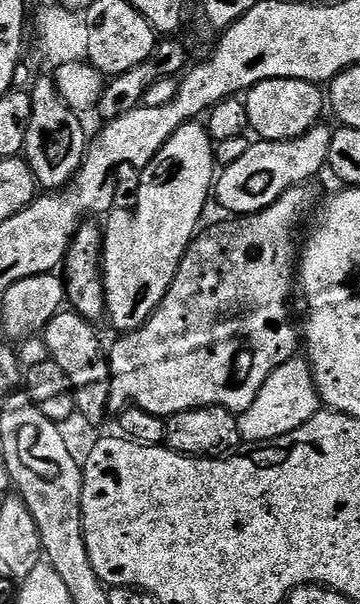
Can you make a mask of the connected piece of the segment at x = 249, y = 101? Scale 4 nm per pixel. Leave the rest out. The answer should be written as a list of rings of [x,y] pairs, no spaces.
[[[267,79],[258,85],[252,85],[244,94],[243,100],[247,107],[249,129],[257,132],[256,135],[263,141],[290,141],[303,136],[308,129],[322,120],[321,112],[326,112],[327,97],[320,84],[299,79]]]

